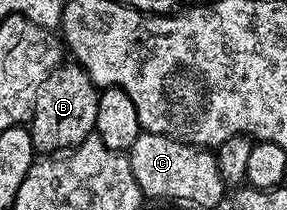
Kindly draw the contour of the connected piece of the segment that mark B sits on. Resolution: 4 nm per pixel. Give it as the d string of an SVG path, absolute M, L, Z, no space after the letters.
M67 61L41 82L35 97L35 112L29 124L31 140L39 153L66 153L92 134L97 121L100 88L74 61Z

